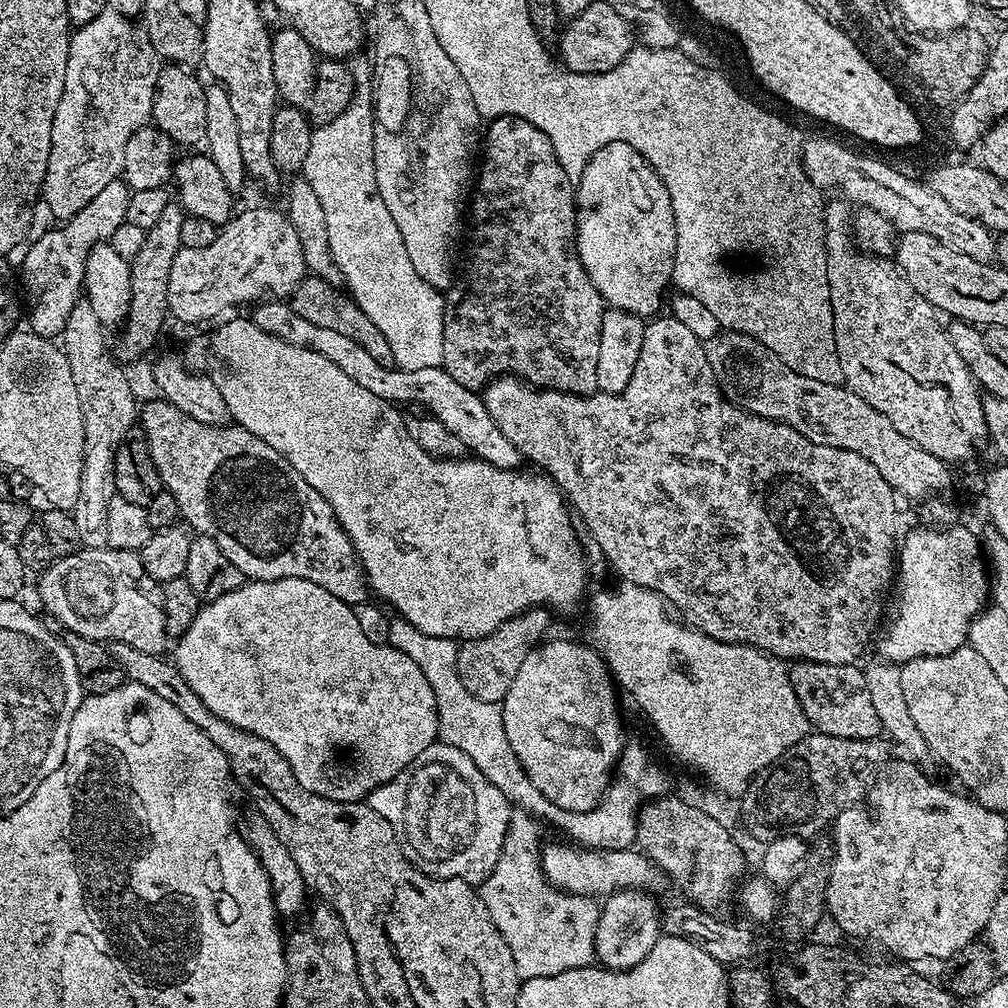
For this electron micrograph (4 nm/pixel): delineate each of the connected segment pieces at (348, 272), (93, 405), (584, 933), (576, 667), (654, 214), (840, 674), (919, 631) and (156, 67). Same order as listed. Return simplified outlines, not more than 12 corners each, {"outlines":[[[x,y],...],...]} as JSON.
{"outlines":[[[371,59],[313,127],[303,179],[330,254],[402,370],[441,367],[418,278],[374,170]],[[80,298],[62,347],[84,411],[85,548],[108,547],[114,454],[138,420],[132,384]],[[513,811],[478,888],[524,980],[589,967],[602,911],[542,867]],[[537,644],[500,704],[562,810],[604,799],[624,748],[608,665]],[[626,142],[586,162],[576,253],[608,308],[661,311],[670,194]],[[801,660],[788,678],[815,731],[881,735],[856,664]],[[968,528],[899,541],[879,659],[965,647],[990,600]],[[105,6],[73,31],[43,203],[65,222],[123,173],[162,58]]]}

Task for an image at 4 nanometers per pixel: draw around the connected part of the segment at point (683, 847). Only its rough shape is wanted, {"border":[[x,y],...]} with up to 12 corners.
{"border":[[640,805],[634,844],[685,901],[715,909],[745,875],[710,813]]}

